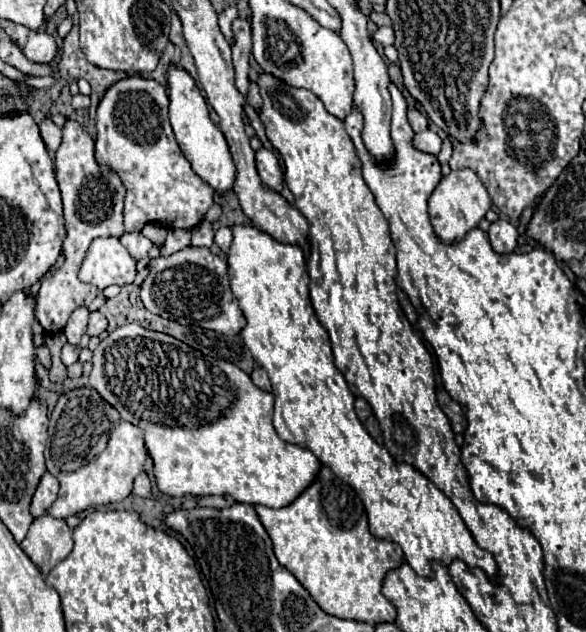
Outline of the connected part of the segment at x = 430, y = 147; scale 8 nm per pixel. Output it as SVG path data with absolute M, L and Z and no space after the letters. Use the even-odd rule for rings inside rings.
M426 129L422 133L416 133L414 139L412 139L412 143L414 143L414 147L418 151L424 151L424 153L438 153L440 147L442 147L442 139L432 129Z

